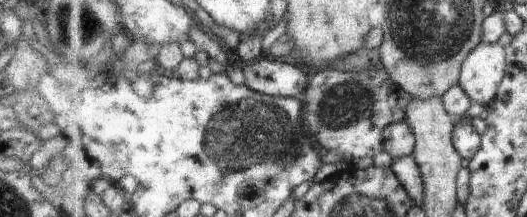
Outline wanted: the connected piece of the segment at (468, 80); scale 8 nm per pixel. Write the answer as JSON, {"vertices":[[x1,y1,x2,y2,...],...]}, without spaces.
{"vertices":[[484,40,464,63,460,84,483,106,495,101,508,71,508,51,498,42]]}

